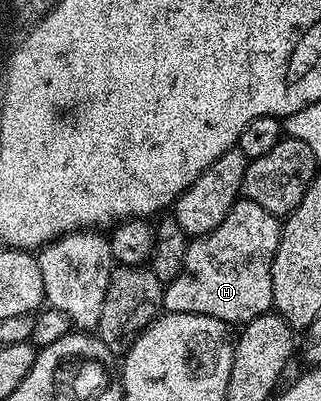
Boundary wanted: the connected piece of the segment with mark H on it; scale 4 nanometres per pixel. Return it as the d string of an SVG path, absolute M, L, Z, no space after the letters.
M245 199L235 201L228 211L224 223L203 237L195 237L186 246L184 265L176 279L165 282L162 290L161 308L167 313L199 313L226 322L231 327L247 325L252 319L274 309L272 299L272 259L280 243L282 221L264 211L260 203Z

